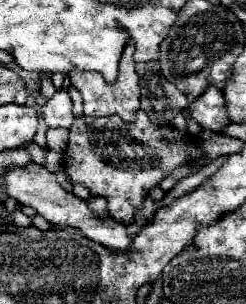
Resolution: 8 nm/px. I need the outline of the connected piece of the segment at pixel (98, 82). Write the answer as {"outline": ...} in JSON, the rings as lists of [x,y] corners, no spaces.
{"outline":[[[127,40],[127,46],[123,50],[123,58],[119,64],[119,76],[113,84],[107,84],[103,80],[103,76],[99,72],[85,72],[85,70],[77,70],[73,68],[69,72],[71,84],[81,92],[83,96],[83,114],[85,116],[109,116],[109,114],[119,114],[125,122],[135,120],[135,112],[139,110],[139,96],[141,96],[141,88],[139,88],[139,76],[135,72],[135,62],[133,62],[133,42]]]}

